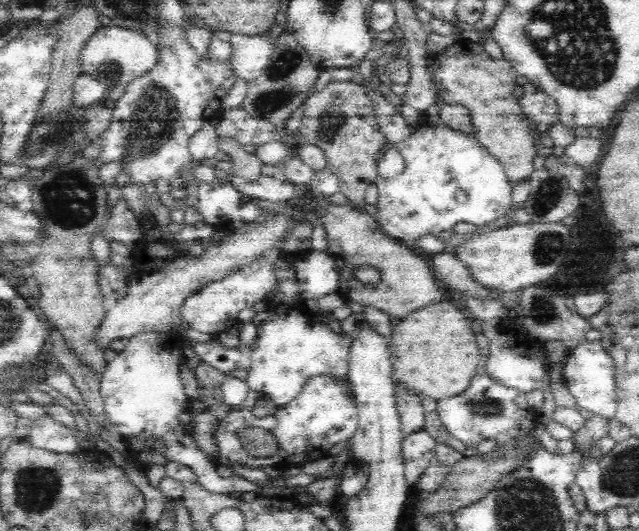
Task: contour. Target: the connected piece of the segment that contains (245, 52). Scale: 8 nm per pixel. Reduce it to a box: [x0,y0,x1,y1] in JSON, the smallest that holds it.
[226,33,273,84]

